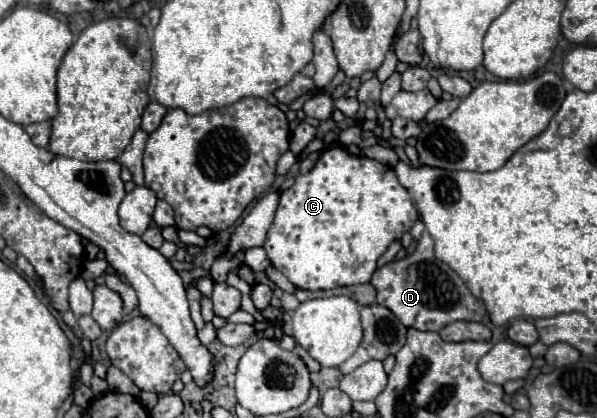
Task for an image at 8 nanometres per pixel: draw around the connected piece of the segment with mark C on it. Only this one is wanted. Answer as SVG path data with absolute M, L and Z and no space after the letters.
M331 143L321 151L313 169L305 175L297 175L295 183L281 193L279 209L263 247L271 265L279 269L295 287L315 291L357 285L371 279L377 259L393 241L399 241L417 219L417 207L407 189L401 187L391 167L367 157L351 155L341 143Z

